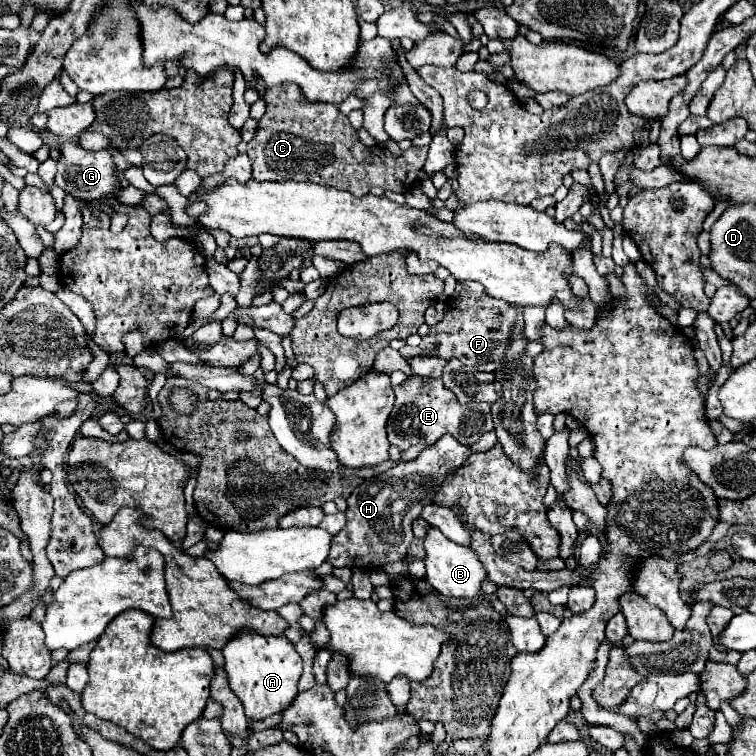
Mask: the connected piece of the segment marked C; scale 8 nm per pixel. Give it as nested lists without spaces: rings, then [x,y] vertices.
[[[282,83],[278,87],[268,87],[266,91],[266,113],[260,119],[260,127],[254,139],[248,143],[248,157],[252,159],[252,177],[256,181],[316,181],[320,185],[330,185],[336,189],[346,189],[356,197],[366,195],[372,187],[382,187],[394,193],[406,193],[410,183],[416,183],[418,173],[428,157],[428,147],[410,147],[402,155],[392,155],[386,147],[374,145],[366,147],[356,129],[350,125],[348,117],[340,113],[336,105],[330,103],[310,103],[296,83]]]

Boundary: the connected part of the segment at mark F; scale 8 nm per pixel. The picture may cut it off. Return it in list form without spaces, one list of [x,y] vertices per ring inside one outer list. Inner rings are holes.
[[[460,281],[456,287],[456,293],[446,303],[446,313],[442,323],[436,323],[430,327],[430,333],[422,339],[418,347],[402,347],[400,355],[408,361],[412,357],[422,355],[434,355],[442,359],[456,357],[464,365],[476,367],[480,371],[496,371],[500,365],[500,359],[504,357],[504,347],[510,331],[514,331],[518,307],[512,307],[510,303],[496,301],[490,295],[484,293],[484,285],[476,281]]]

